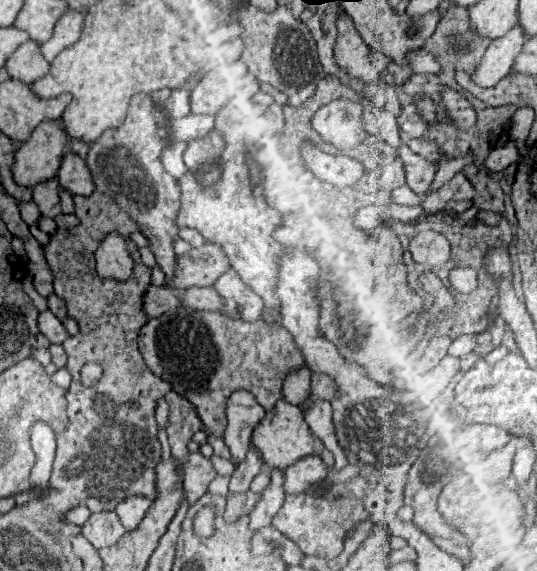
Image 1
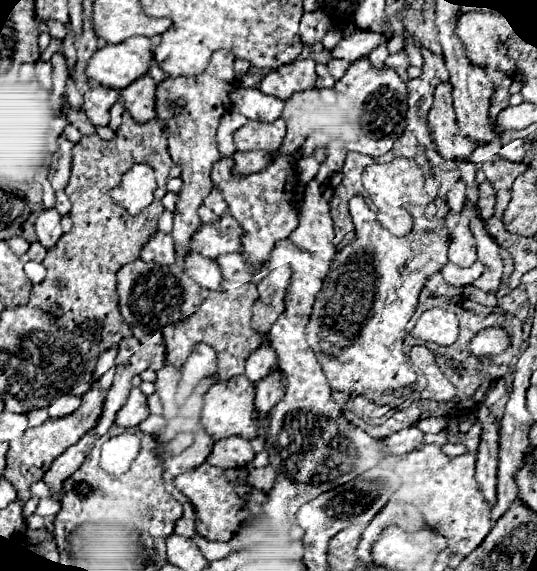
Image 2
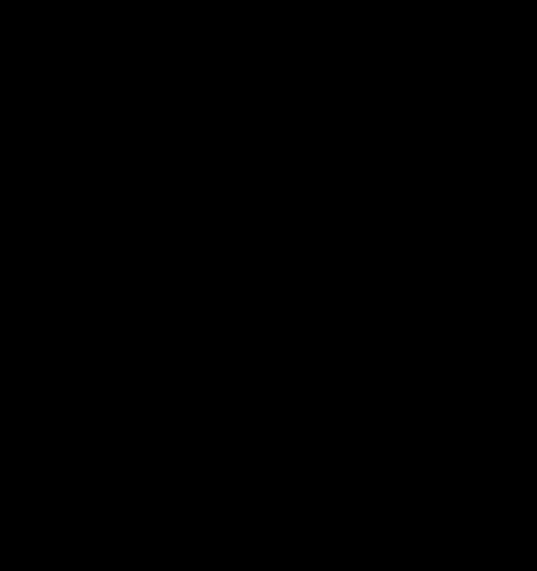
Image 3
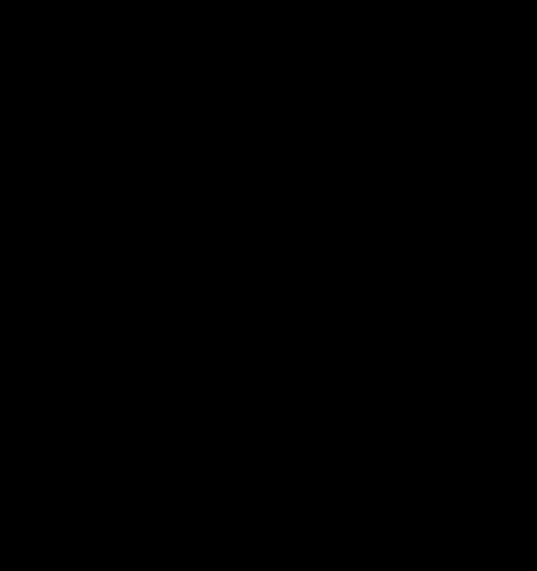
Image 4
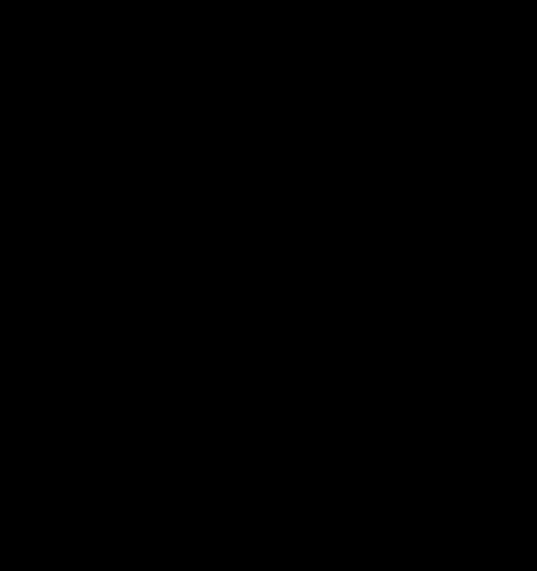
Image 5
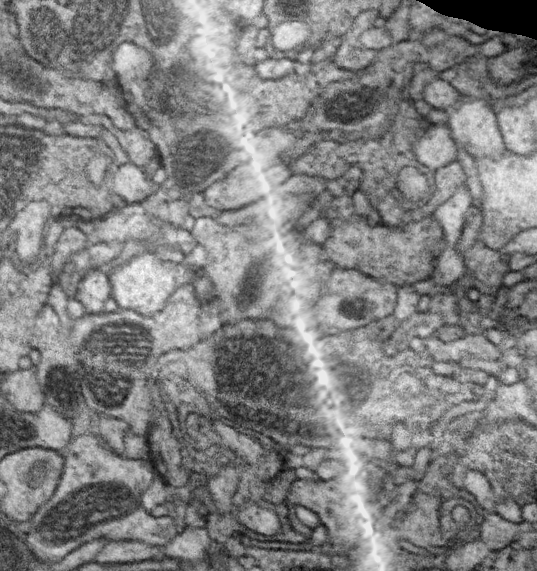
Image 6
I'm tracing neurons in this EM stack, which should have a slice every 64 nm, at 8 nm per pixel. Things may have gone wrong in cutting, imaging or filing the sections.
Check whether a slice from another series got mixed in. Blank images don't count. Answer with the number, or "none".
none

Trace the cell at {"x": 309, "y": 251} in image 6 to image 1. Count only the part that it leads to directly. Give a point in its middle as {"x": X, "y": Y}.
{"x": 200, "y": 268}

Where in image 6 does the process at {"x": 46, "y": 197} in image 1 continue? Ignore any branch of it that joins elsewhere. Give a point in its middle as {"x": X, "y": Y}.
{"x": 441, "y": 95}

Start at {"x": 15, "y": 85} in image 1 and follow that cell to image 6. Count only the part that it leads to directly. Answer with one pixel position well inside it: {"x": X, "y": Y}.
{"x": 522, "y": 128}

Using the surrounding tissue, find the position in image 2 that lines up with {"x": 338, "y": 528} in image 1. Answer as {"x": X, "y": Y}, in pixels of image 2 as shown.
{"x": 233, "y": 518}

